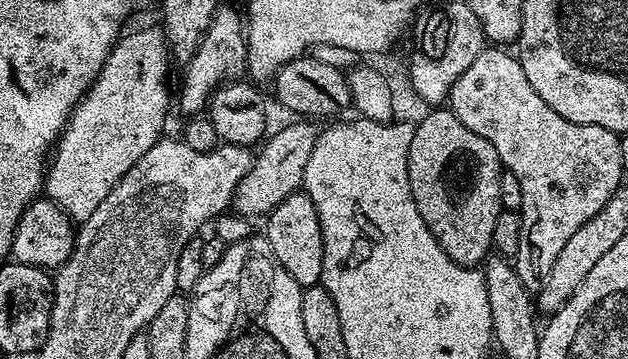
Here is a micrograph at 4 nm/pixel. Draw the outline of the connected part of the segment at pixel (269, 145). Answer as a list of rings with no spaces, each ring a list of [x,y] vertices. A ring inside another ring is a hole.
[[[292,121],[289,127],[281,131],[273,130],[259,144],[250,169],[242,181],[238,181],[236,192],[232,194],[232,207],[241,215],[249,217],[267,217],[286,197],[297,194],[303,188],[306,161],[310,161],[316,144],[318,127],[312,121]],[[273,134],[273,135],[272,135]],[[272,135],[272,136],[271,136]]]

